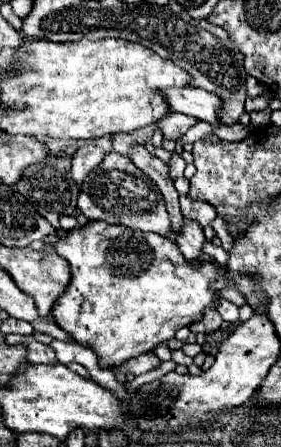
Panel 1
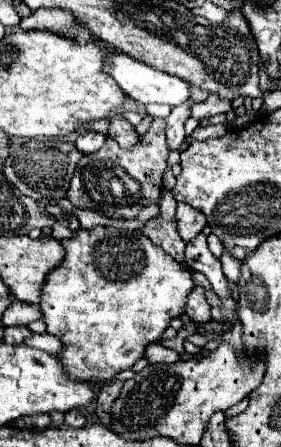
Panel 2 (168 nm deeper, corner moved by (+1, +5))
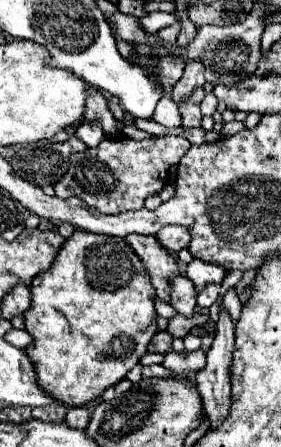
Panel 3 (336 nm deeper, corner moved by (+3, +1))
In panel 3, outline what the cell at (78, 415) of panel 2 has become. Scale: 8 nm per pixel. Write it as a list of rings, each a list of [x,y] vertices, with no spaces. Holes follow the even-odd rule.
[[[70,407],[66,413],[66,425],[72,429],[86,429],[88,427],[88,411],[86,407]]]

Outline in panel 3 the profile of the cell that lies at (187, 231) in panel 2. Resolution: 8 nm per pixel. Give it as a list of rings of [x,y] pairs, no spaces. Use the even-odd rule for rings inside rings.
[[[180,225],[178,227],[164,227],[164,229],[160,229],[160,233],[156,233],[156,237],[168,251],[178,253],[178,251],[186,249],[190,239],[192,239],[192,235],[188,231],[190,229],[180,227]]]

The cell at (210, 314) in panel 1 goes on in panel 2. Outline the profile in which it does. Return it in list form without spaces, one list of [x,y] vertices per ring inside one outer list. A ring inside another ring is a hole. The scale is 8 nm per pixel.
[[[196,285],[186,301],[186,315],[194,321],[194,323],[206,323],[210,321],[210,305],[204,297],[204,289],[200,285]]]

